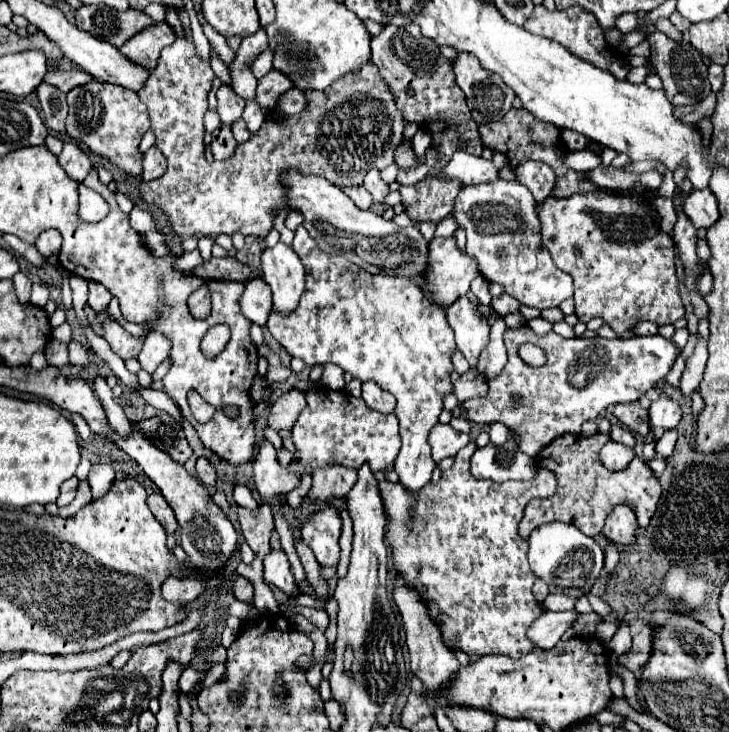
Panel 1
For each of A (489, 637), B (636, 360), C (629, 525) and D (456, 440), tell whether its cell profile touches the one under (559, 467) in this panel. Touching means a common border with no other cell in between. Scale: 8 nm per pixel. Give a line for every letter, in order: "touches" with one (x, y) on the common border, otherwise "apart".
A: touches (538, 497)
B: touches (556, 439)
C: touches (611, 511)
D: apart

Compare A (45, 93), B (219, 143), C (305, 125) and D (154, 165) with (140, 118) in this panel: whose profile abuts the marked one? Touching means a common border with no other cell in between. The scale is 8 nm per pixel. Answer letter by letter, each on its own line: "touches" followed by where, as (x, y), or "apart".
A: touches (67, 113)
B: apart
C: touches (146, 108)
D: touches (142, 166)

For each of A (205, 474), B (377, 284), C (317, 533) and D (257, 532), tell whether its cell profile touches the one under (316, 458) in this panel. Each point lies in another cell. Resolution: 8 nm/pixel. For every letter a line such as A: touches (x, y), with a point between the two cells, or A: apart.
A: apart
B: touches (399, 436)
C: apart
D: apart

